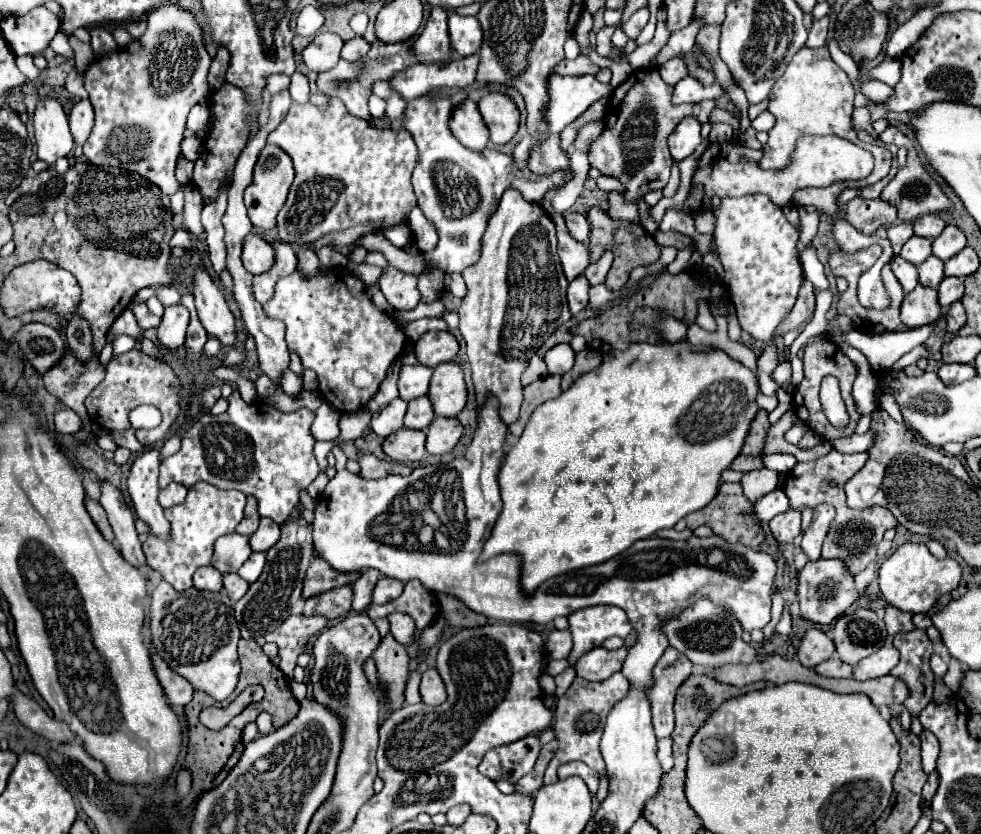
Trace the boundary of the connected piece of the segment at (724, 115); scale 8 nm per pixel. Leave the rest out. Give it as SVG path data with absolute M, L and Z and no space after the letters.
M718 106L712 111L709 122L710 124L727 123L732 126L734 134L736 134L739 129L739 118Z

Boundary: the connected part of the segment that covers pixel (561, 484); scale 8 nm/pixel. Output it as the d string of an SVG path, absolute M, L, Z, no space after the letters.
M678 342L678 344L666 344L666 346L630 344L630 348L624 352L616 350L616 352L608 354L596 370L580 376L558 398L540 404L532 412L532 416L530 416L522 436L518 438L518 442L504 456L504 464L502 464L500 474L498 474L504 506L502 506L502 512L500 512L494 528L492 528L490 538L484 544L481 561L492 558L496 554L502 554L502 552L516 554L522 560L524 594L530 596L548 578L568 574L572 570L586 568L592 564L602 564L606 560L618 556L620 552L628 550L636 540L644 540L648 536L654 536L662 528L674 528L674 524L680 518L688 516L690 512L702 510L716 496L718 486L720 486L720 474L738 456L738 452L744 444L746 432L750 428L750 422L758 412L758 404L756 404L758 392L760 392L760 388L758 388L756 374L750 372L740 362L732 360L722 350L714 352L710 348L694 348L688 342Z

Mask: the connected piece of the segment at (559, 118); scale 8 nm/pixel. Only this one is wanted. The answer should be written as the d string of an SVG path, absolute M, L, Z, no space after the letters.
M594 76L548 78L548 106L544 110L548 134L562 132L562 128L576 120L592 102L608 96L610 92L612 86L600 84Z

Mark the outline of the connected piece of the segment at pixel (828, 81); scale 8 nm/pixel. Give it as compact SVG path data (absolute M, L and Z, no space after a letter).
M800 48L792 62L788 64L786 72L782 74L782 78L776 82L776 86L772 88L772 100L768 110L776 116L776 126L768 132L770 138L764 146L764 158L758 162L760 168L784 168L788 166L788 154L792 154L794 150L794 142L800 136L806 134L816 134L816 136L828 136L828 134L836 134L840 138L846 138L854 144L858 144L860 148L868 148L870 152L874 152L874 160L876 164L880 164L880 168L872 170L872 176L878 176L878 180L882 180L888 170L890 170L890 152L884 146L872 146L872 144L864 144L858 140L852 122L850 122L850 114L854 110L852 100L854 100L854 86L850 84L846 72L842 68L838 68L830 54L828 48Z

